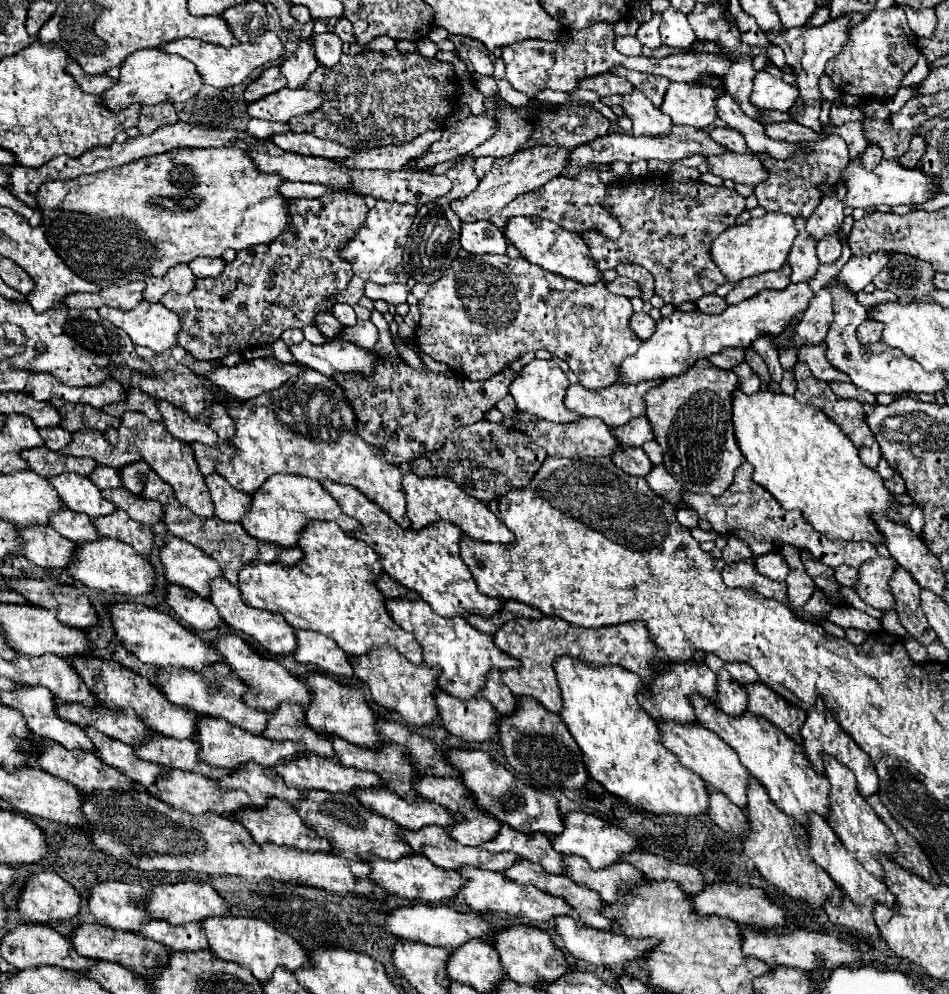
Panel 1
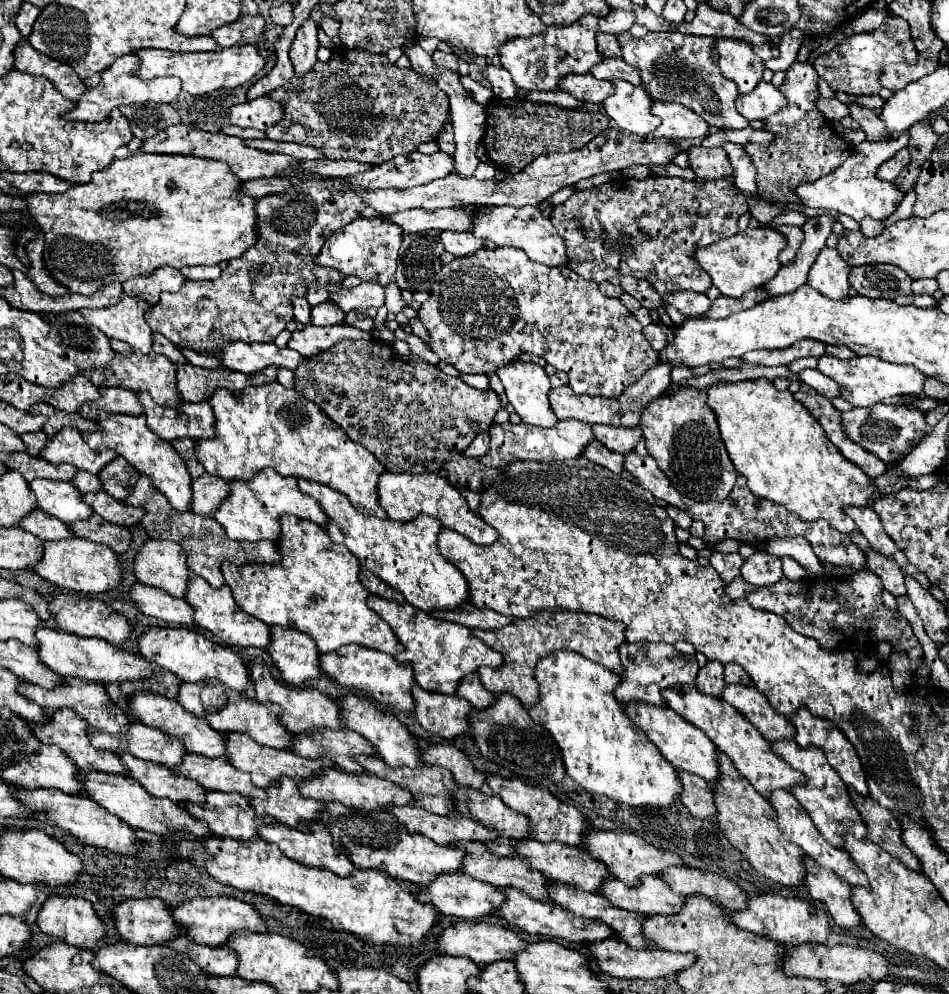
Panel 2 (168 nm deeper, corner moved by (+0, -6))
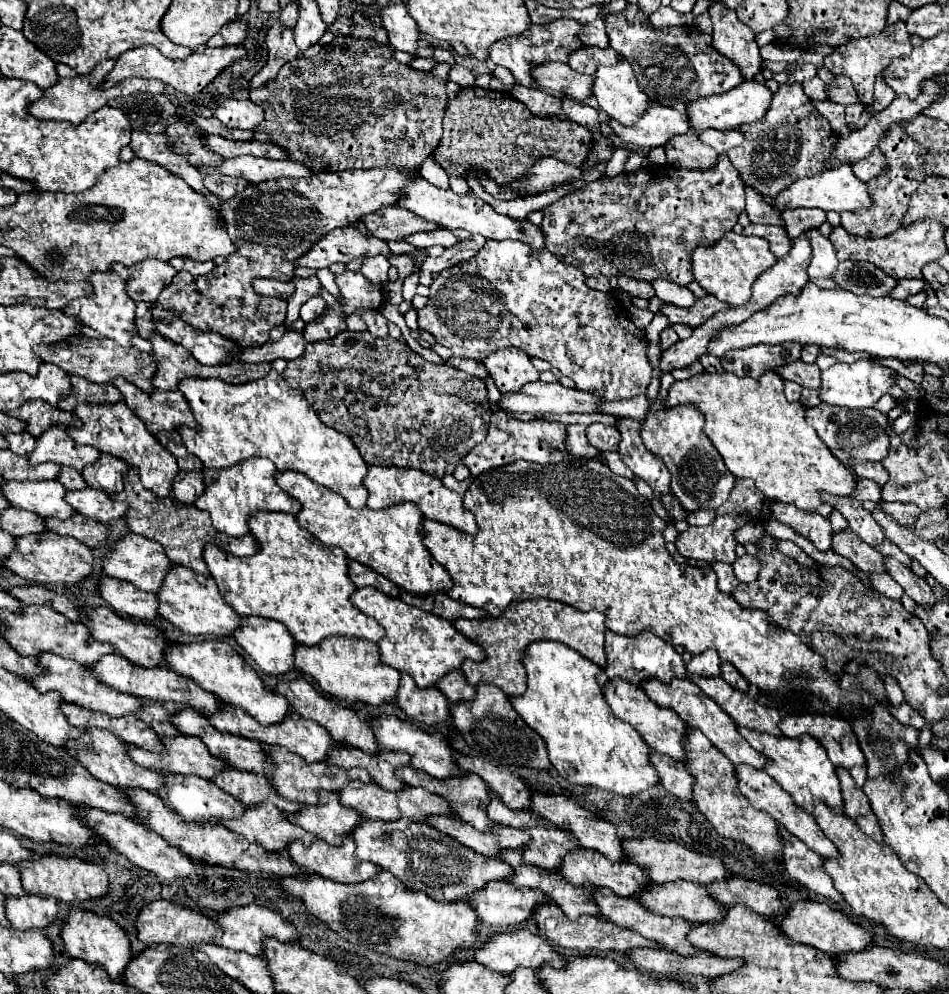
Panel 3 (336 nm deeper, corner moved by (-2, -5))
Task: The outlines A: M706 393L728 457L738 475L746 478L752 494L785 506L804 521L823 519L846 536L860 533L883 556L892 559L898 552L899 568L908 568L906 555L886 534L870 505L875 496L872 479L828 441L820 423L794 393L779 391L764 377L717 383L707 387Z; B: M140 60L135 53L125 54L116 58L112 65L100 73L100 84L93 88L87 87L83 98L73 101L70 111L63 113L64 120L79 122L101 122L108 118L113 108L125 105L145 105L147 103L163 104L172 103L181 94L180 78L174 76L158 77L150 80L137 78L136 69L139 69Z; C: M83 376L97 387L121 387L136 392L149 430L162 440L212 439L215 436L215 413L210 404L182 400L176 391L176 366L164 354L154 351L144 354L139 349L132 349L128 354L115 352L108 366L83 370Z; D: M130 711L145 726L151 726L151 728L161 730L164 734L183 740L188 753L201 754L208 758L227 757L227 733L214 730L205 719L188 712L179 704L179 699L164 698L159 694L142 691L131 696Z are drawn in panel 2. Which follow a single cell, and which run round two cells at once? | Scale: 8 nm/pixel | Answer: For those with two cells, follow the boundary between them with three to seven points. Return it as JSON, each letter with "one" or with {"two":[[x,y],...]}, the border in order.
{"A":{"two":[[869,505],[848,505],[844,509],[844,512],[854,522],[859,532]]},"B":"one","C":{"two":[[136,392],[144,391],[156,403],[161,405],[177,405],[182,400]]},"D":"one"}

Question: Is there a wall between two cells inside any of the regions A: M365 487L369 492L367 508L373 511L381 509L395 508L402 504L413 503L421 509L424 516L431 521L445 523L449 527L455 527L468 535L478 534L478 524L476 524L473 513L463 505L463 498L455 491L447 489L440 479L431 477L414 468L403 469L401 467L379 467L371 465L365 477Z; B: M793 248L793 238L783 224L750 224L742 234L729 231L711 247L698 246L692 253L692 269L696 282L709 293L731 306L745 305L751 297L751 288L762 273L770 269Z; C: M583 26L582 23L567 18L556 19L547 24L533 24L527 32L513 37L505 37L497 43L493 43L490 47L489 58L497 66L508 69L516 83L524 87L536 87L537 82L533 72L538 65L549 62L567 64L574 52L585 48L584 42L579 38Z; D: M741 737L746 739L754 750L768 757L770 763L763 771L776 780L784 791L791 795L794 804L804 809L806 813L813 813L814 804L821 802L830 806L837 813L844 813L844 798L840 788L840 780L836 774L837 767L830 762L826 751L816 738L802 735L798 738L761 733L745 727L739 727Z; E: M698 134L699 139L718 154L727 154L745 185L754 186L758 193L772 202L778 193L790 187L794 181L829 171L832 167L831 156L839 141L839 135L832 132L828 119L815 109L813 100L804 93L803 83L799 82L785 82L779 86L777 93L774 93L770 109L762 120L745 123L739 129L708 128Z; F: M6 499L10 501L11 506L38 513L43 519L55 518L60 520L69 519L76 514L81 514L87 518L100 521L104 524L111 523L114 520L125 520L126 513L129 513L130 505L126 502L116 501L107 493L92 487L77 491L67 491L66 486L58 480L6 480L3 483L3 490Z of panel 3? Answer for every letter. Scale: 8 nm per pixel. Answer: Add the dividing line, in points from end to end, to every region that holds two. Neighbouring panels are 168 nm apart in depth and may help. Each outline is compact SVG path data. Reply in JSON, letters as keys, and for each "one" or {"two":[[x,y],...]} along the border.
{"A":"one","B":{"two":[[742,234],[761,236],[769,244],[769,249],[777,258]]},"C":"one","D":"one","E":{"two":[[739,129],[743,139],[739,144],[730,148],[727,153]]},"F":{"two":[[67,491],[65,499],[73,506],[77,513]]}}

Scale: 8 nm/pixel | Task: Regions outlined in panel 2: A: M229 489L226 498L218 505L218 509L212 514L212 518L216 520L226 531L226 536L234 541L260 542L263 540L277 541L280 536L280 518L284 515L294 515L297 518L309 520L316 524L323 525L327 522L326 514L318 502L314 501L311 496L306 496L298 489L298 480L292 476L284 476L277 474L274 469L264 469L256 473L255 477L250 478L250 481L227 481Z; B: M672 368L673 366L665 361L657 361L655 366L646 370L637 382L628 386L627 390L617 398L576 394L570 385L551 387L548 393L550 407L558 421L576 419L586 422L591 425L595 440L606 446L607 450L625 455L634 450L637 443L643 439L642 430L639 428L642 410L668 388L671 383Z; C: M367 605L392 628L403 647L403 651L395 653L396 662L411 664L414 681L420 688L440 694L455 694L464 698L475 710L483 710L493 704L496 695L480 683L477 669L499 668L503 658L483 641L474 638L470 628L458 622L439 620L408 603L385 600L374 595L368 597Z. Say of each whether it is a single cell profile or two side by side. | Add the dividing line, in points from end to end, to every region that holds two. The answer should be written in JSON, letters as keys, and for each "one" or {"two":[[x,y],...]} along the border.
{"A":"one","B":{"two":[[591,425],[593,423],[600,423],[628,427],[638,426]]},"C":{"two":[[476,672],[472,671],[466,674],[459,681],[455,688],[455,693]]}}

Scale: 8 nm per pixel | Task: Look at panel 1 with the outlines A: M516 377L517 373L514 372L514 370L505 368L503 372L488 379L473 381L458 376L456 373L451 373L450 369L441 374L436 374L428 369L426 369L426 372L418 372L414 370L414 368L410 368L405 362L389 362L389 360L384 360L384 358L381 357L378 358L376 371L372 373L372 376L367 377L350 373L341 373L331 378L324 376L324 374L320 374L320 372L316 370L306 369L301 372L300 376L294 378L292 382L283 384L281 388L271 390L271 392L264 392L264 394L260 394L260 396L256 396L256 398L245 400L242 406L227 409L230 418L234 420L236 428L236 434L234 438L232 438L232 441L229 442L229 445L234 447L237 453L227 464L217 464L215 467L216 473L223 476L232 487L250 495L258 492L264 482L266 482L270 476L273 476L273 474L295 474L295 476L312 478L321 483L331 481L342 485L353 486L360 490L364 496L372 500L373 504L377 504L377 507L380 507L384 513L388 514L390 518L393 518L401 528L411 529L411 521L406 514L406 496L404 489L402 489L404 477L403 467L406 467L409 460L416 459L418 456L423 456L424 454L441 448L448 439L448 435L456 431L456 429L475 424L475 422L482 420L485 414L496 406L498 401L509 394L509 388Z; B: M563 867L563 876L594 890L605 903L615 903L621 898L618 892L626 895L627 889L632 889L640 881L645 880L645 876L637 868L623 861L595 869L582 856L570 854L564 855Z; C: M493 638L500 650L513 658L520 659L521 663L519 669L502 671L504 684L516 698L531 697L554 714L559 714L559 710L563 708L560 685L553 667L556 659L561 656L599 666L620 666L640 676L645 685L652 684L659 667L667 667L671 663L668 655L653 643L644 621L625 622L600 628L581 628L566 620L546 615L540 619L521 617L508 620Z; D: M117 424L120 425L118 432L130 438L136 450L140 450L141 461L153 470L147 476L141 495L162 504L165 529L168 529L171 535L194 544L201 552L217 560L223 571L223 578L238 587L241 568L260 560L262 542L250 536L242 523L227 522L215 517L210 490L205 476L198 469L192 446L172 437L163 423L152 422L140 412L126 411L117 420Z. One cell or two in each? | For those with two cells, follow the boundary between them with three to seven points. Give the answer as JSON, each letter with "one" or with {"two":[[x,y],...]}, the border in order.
{"A":{"two":[[333,378],[343,389],[352,406],[357,433],[374,445],[387,461],[403,466]]},"B":"one","C":"one","D":{"two":[[153,470],[171,487],[174,496],[186,507],[200,516],[215,517]]}}

